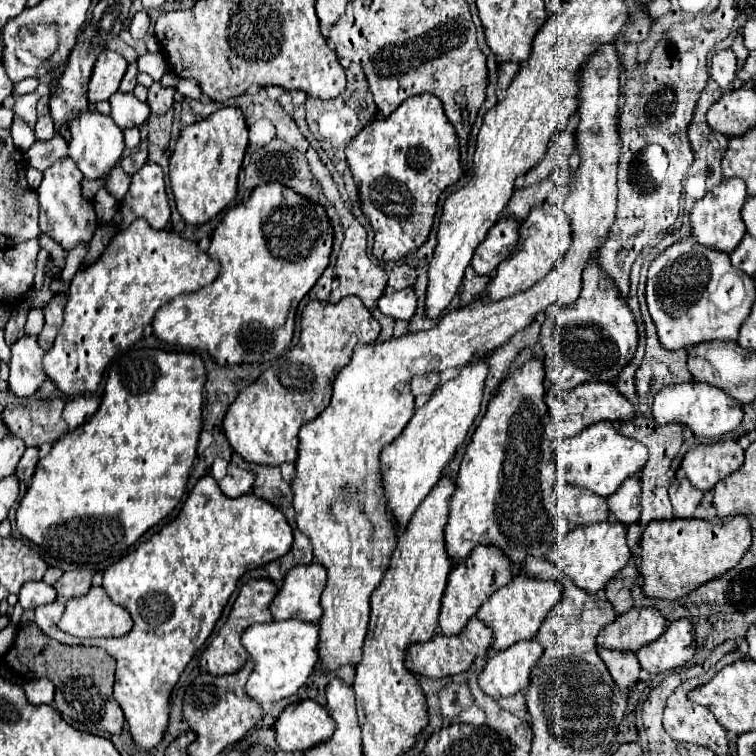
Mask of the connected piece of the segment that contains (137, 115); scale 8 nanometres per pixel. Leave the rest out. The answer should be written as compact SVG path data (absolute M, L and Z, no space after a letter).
M118 91L110 97L110 105L112 105L112 119L120 129L138 127L138 125L146 123L146 119L150 117L148 103L138 101L134 93Z

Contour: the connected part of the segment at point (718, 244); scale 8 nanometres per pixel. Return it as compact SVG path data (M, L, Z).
M738 179L722 181L718 187L706 193L700 201L696 201L690 211L692 235L696 237L696 241L710 249L732 253L736 245L742 241L742 237L746 235L746 225L742 223L742 217L740 217L744 201L746 201L746 185L744 181L738 181Z

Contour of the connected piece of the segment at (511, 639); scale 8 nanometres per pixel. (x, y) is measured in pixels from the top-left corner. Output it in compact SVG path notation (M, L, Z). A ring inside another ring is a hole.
M524 573L516 575L508 585L498 589L478 611L478 619L482 619L482 623L486 623L494 631L492 649L502 651L518 641L532 639L558 599L560 599L560 583L550 579L548 581L534 579Z

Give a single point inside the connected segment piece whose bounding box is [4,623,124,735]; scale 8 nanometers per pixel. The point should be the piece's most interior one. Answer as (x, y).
(83, 676)

